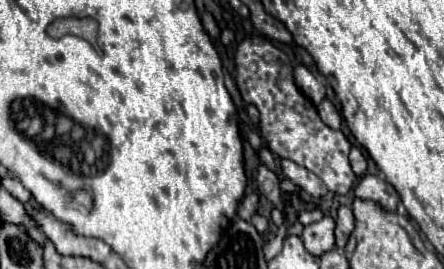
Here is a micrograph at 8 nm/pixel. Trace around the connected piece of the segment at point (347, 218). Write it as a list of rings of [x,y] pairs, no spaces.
[[[341,206],[335,222],[337,222],[337,228],[335,228],[337,248],[343,248],[343,246],[347,244],[347,238],[349,238],[349,234],[353,232],[353,224],[355,224],[355,218],[353,218],[353,212],[351,212],[351,208],[349,208],[349,206]]]

